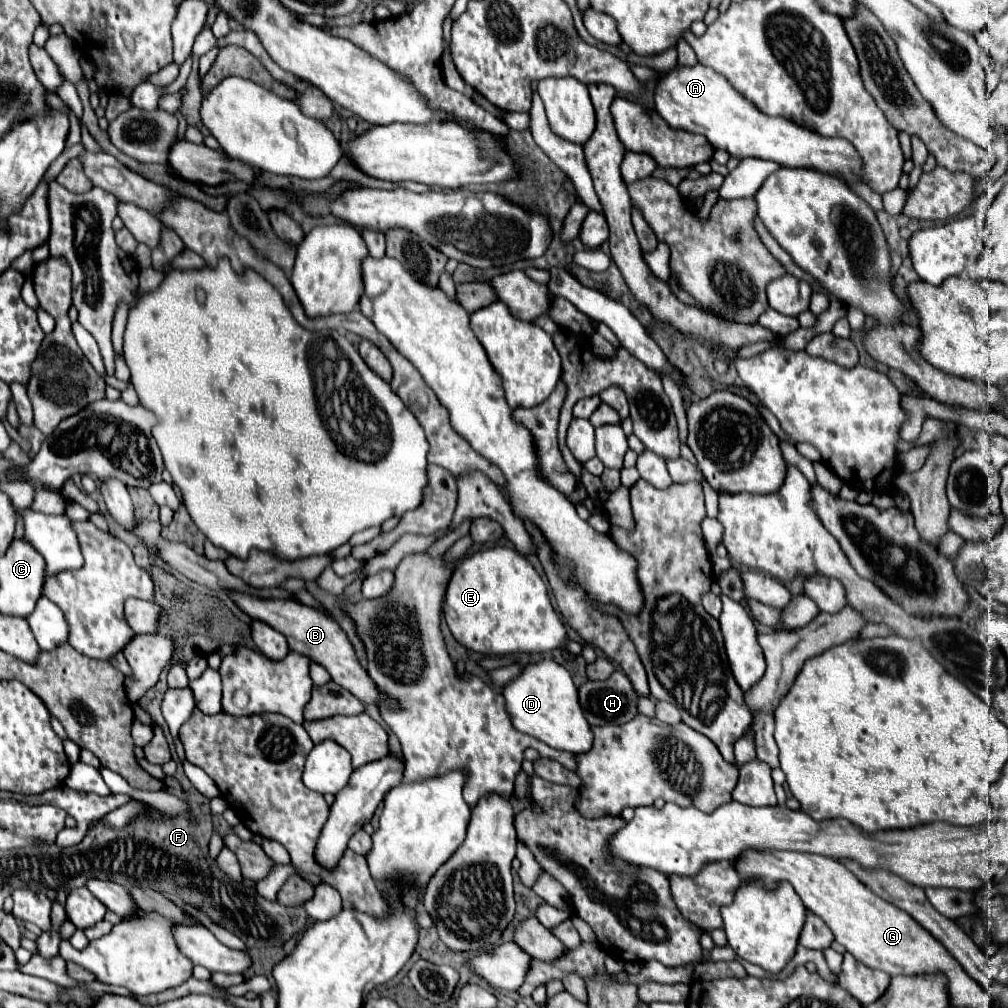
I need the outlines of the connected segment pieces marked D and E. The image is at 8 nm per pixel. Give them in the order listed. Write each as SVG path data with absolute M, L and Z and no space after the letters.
M552 660L528 664L522 676L506 684L504 698L512 722L520 732L538 738L554 750L564 750L572 754L584 754L592 748L592 728L582 714L578 690L564 666Z
M501 545L480 550L458 564L446 586L444 620L456 642L478 654L550 652L560 646L582 654L582 644L566 638L540 574L522 554Z

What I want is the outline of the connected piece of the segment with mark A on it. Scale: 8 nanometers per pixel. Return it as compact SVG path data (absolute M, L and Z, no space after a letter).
M696 64L696 66L674 66L670 72L664 72L654 88L654 106L658 114L672 126L672 128L682 128L694 134L704 134L708 142L718 150L726 150L730 156L736 158L764 158L764 160L774 160L780 166L786 168L816 168L820 172L828 174L844 174L846 180L858 182L858 172L860 172L860 160L858 158L842 158L844 150L854 150L846 140L842 138L824 138L818 136L816 132L810 132L802 126L796 126L794 122L786 118L772 118L766 116L764 112L758 112L750 102L746 102L744 96L738 96L734 88L730 88L730 82L724 76L718 76L718 72Z

